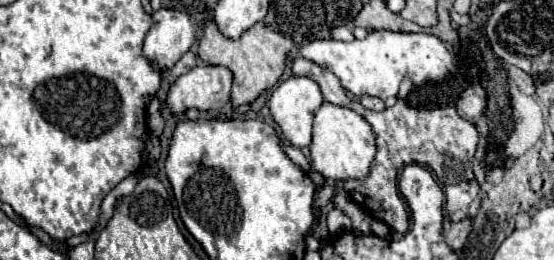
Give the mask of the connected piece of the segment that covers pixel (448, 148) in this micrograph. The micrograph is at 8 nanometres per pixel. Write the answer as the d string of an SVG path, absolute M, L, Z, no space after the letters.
M298 56L292 64L292 72L296 76L306 76L312 78L320 84L322 96L326 102L338 104L338 106L346 106L346 108L354 108L358 114L362 114L372 130L376 132L376 146L378 146L378 154L374 158L372 170L364 180L346 180L342 182L342 188L346 190L346 194L350 196L352 202L356 202L362 212L366 212L368 216L384 222L388 228L392 228L398 234L404 234L410 226L410 218L408 218L408 208L400 196L398 190L398 174L404 170L404 166L408 164L422 164L426 168L432 168L432 172L438 178L438 184L442 186L444 194L446 194L446 210L450 220L462 220L466 216L474 216L480 208L480 200L478 200L478 182L472 174L472 158L476 154L476 146L478 146L478 130L474 124L470 124L468 120L460 118L454 106L444 106L444 108L414 108L410 104L406 104L404 100L398 100L396 106L392 108L384 108L382 112L374 112L374 110L366 110L360 100L350 100L346 90L342 88L340 80L320 68L318 64Z

